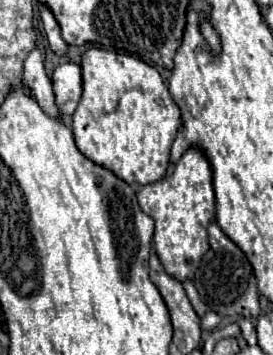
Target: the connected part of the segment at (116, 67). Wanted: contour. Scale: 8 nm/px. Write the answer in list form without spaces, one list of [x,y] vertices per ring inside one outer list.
[[[89,47],[81,55],[79,65],[83,79],[83,95],[73,113],[73,135],[79,151],[85,157],[89,157],[93,163],[113,171],[129,185],[133,183],[149,185],[159,181],[167,171],[169,151],[181,127],[181,113],[177,113],[177,105],[173,105],[171,93],[163,83],[159,71],[137,57],[97,49],[97,47]]]

